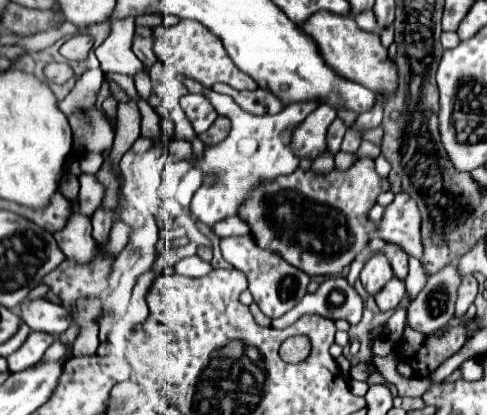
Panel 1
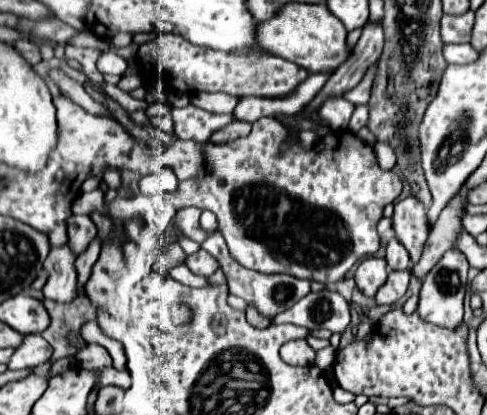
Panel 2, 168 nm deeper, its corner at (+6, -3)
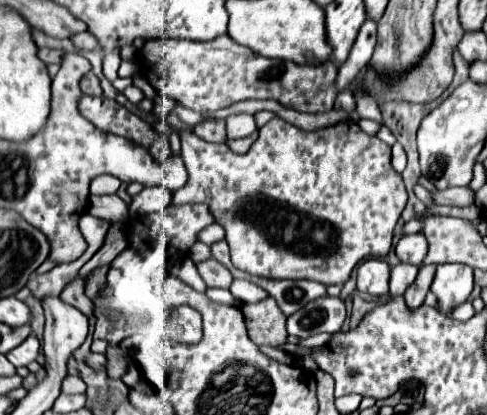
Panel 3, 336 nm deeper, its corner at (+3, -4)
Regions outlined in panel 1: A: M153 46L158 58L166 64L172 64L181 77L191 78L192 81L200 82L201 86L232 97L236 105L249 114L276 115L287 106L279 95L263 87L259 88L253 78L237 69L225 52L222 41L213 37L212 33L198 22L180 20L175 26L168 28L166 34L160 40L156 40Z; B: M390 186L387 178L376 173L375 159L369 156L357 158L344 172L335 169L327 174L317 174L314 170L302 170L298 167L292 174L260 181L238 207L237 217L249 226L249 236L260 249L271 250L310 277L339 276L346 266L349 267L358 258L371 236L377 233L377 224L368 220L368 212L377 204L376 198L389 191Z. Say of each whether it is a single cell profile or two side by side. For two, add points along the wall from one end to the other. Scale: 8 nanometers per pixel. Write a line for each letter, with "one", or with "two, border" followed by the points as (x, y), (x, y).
A: two, border (212, 88), (217, 82), (223, 82), (236, 89), (250, 90), (258, 88)
B: one

